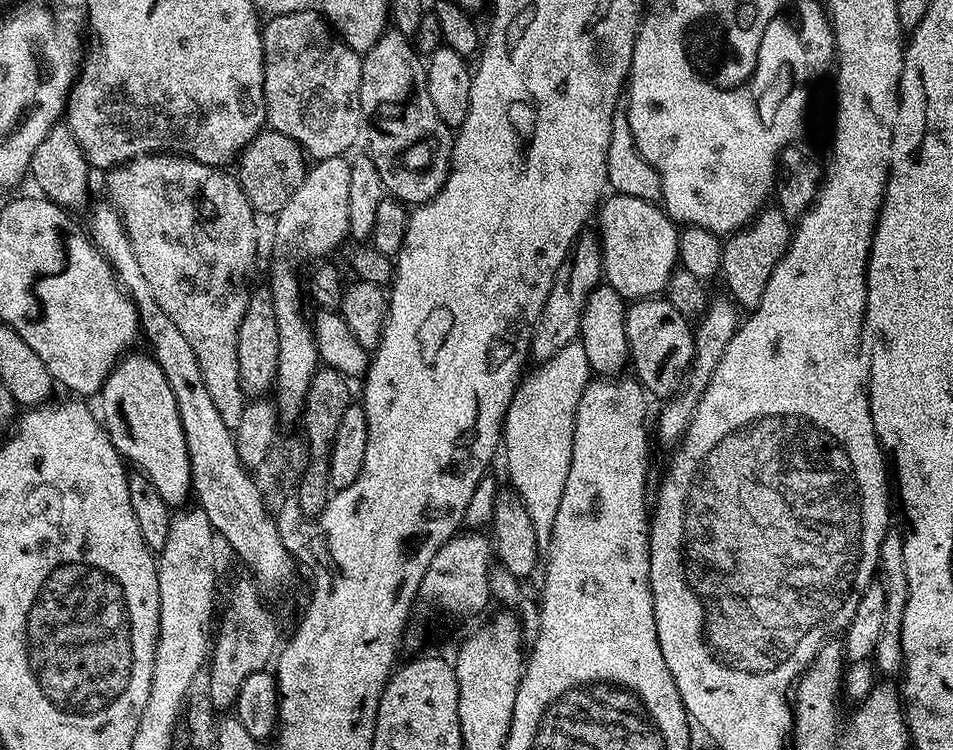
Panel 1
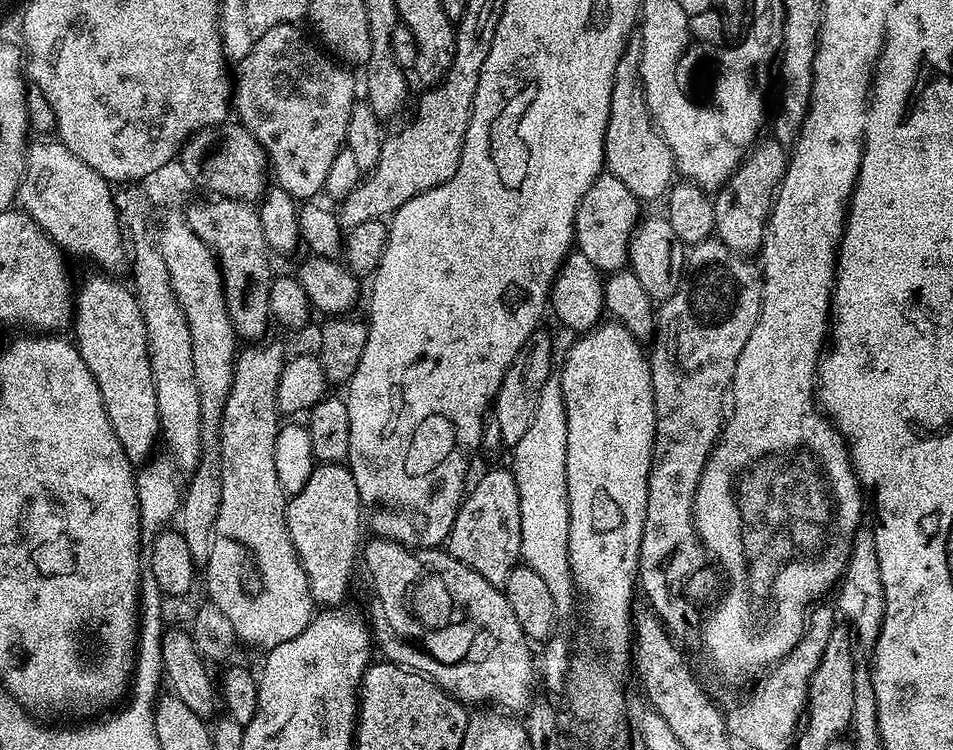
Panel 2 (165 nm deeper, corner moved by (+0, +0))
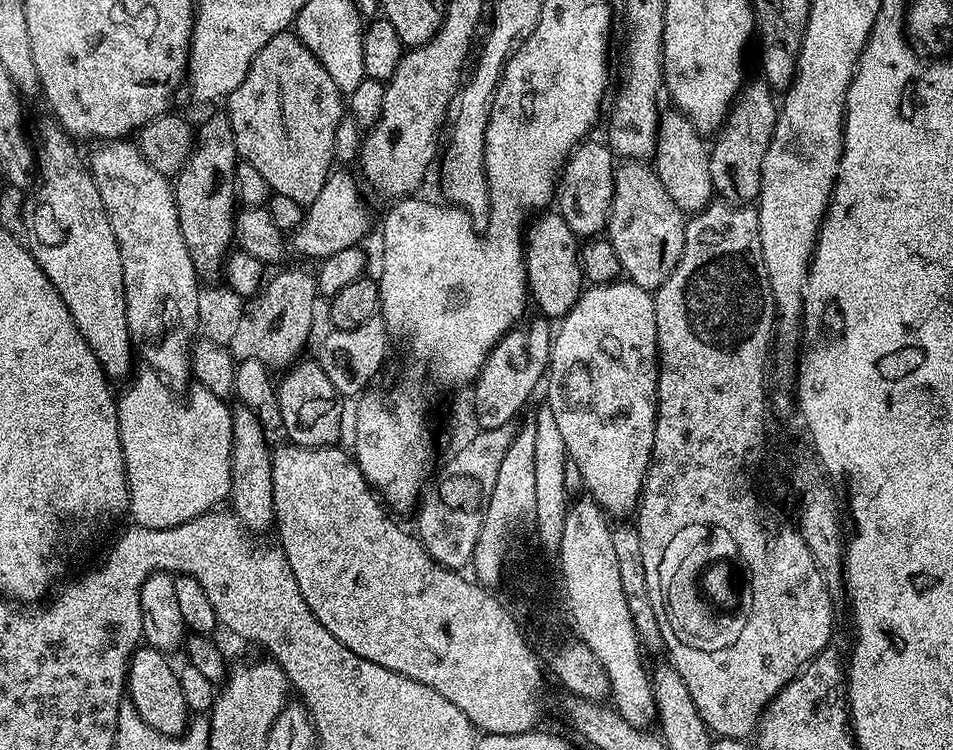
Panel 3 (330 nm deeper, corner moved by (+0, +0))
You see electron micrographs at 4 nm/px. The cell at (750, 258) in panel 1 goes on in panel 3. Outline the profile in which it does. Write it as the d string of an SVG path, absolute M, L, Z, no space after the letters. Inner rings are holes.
M763 79L745 83L737 97L732 101L727 116L724 117L720 131L711 141L710 178L712 191L721 201L737 206L748 206L760 195L762 182L762 162L772 141L778 100Z

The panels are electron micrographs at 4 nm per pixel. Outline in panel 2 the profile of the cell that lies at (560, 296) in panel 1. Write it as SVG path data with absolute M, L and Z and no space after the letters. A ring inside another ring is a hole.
M537 330L524 343L522 350L518 350L510 370L506 370L506 378L502 378L502 386L494 401L494 419L500 423L505 445L514 446L522 434L530 430L530 422L534 422L534 414L538 410L538 398L542 398L542 386L553 379L552 367L552 336L544 330Z

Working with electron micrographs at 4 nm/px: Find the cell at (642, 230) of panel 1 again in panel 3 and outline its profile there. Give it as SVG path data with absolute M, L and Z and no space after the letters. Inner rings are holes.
M585 138L577 144L571 156L564 161L558 177L558 187L554 197L555 207L560 217L570 226L577 238L592 238L605 231L608 214L612 210L614 198L614 178L616 168L614 153L607 143L600 144L593 138Z

